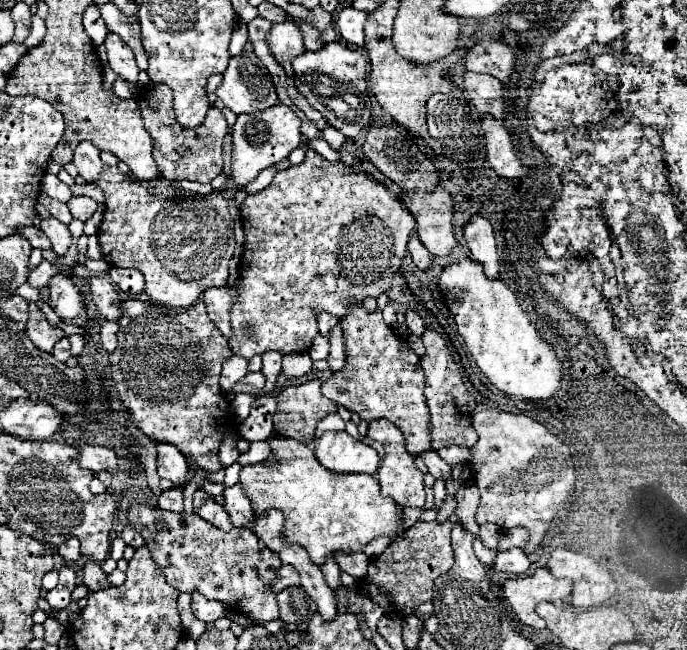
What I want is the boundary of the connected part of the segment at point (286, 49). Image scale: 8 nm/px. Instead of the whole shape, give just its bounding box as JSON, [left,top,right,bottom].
[265,19,305,77]

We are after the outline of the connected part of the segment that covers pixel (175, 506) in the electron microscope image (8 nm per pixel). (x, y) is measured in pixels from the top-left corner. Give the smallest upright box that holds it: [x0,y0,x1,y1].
[159,489,183,513]

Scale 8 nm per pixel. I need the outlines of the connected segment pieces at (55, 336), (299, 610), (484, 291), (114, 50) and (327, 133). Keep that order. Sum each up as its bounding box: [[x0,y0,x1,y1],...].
[[27,303,65,353],[277,587,317,623],[439,261,561,401],[105,33,139,85],[321,125,345,149]]

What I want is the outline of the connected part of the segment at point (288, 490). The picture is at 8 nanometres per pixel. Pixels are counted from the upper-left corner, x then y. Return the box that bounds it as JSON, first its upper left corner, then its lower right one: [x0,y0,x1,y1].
[241,437,403,565]

